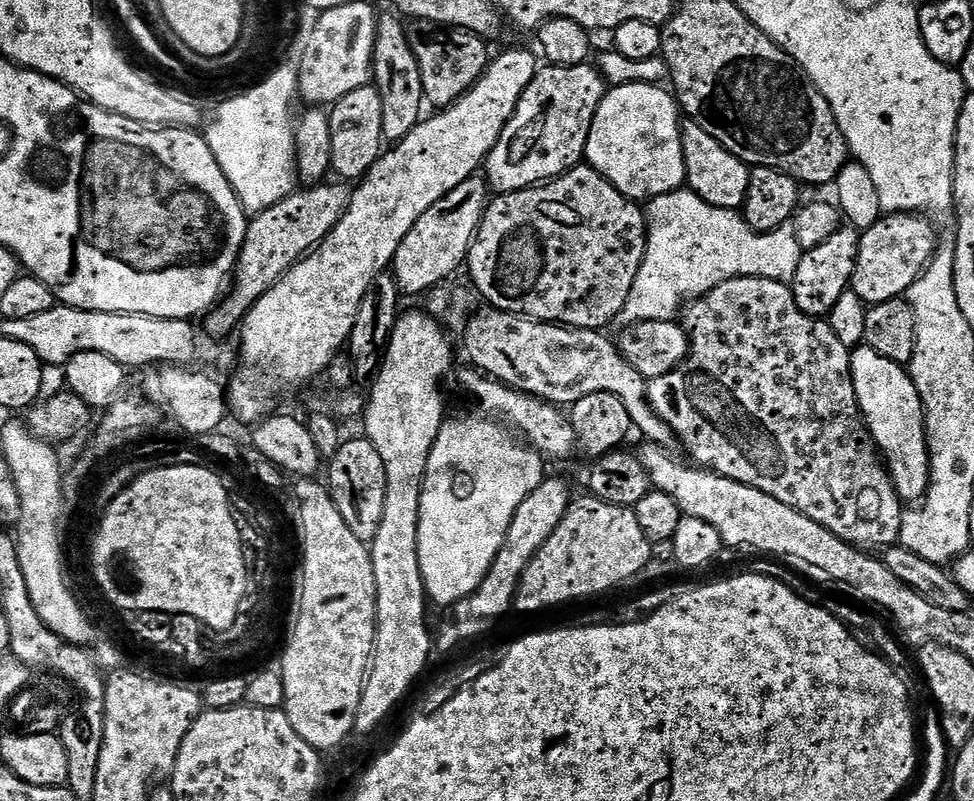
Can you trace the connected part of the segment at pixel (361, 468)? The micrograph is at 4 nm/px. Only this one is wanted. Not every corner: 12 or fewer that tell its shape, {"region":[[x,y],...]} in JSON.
{"region":[[366,438],[345,439],[326,487],[354,538],[371,545],[386,466]]}

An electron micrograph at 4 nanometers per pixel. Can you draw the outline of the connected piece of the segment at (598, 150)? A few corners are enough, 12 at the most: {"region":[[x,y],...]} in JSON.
{"region":[[609,87],[584,160],[628,200],[686,184],[680,105]]}

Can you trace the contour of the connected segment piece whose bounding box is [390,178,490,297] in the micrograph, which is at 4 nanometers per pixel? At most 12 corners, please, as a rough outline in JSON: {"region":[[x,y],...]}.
{"region":[[473,178],[434,202],[390,265],[405,297],[465,267],[490,203]]}

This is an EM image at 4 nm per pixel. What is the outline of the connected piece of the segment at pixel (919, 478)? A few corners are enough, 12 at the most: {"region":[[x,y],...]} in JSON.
{"region":[[852,352],[860,415],[901,501],[932,482],[908,369]]}

